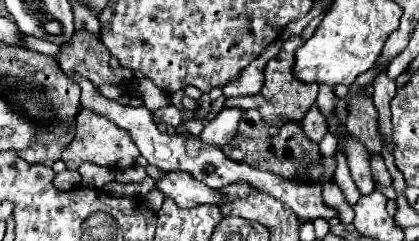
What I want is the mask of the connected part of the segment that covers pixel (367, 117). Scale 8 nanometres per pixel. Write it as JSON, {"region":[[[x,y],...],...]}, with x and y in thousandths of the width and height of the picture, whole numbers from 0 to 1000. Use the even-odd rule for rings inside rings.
{"region":[[[859,369],[840,419],[835,419],[835,469],[831,469],[831,552],[845,585],[869,593],[878,643],[912,643],[912,568],[902,552],[902,469],[888,436],[888,411],[869,394]]]}

